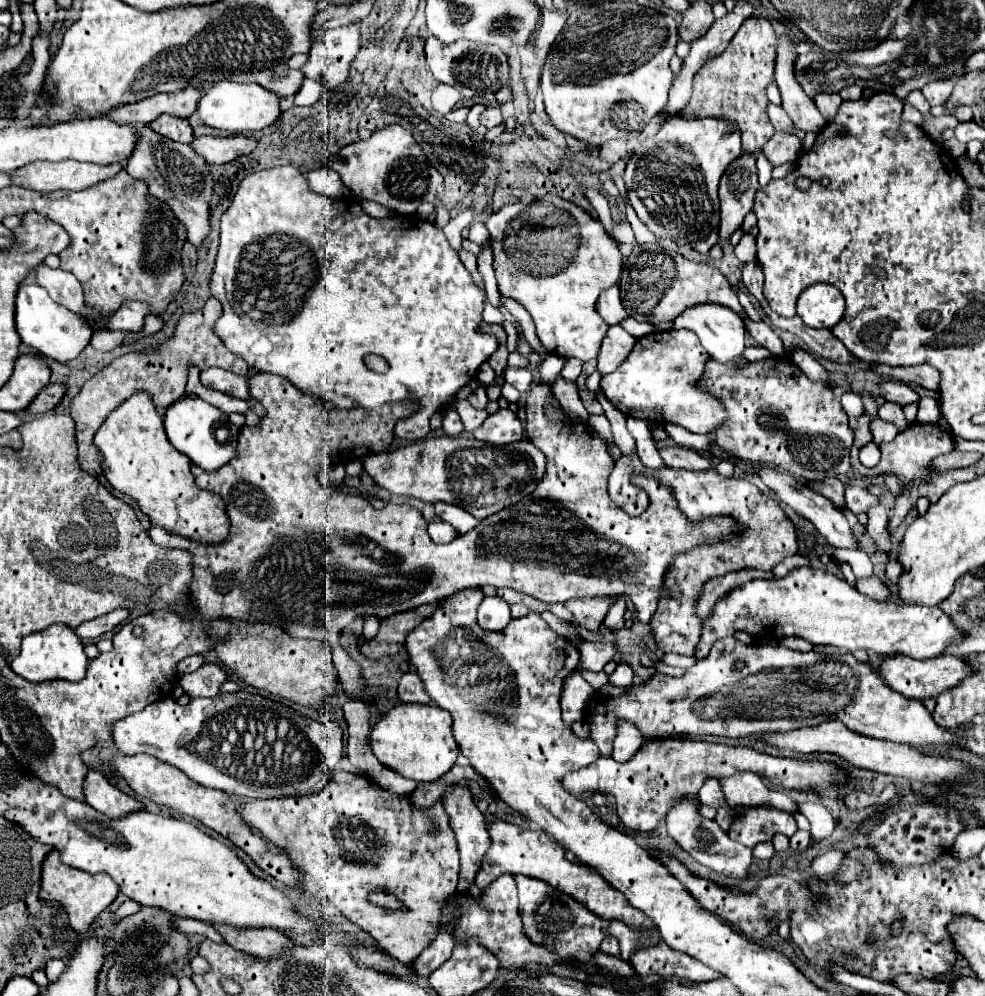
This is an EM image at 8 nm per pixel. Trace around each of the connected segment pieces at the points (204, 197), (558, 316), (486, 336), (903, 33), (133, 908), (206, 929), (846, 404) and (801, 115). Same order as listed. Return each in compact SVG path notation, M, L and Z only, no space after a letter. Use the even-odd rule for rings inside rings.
M141 127L139 135L139 143L135 147L137 151L133 151L125 171L135 179L145 181L149 185L149 193L159 201L167 203L175 219L185 227L187 241L195 249L201 247L201 243L209 237L209 201L215 185L209 165L201 155L193 151L191 145L183 145L167 137L161 137L149 127Z
M557 195L533 199L527 205L525 203L505 205L497 213L493 213L485 225L491 235L491 247L495 257L493 267L499 291L503 297L517 301L529 311L543 347L551 355L559 355L563 359L569 357L575 357L579 361L595 359L609 329L609 325L597 313L595 303L597 297L605 289L619 283L621 277L621 253L617 249L617 241L587 211Z
M291 165L265 169L265 171L247 175L241 181L231 207L221 217L221 245L217 253L215 271L211 277L211 295L219 299L223 305L223 315L215 325L215 333L223 339L227 349L243 357L249 363L249 367L257 371L289 377L291 383L295 383L295 387L301 387L301 391L319 395L323 401L331 401L335 407L341 407L341 409L351 409L351 407L375 409L377 405L383 405L387 401L417 403L417 411L411 417L399 419L395 425L395 435L403 441L425 439L425 435L429 433L431 415L439 411L439 407L447 407L453 401L453 395L475 377L481 363L485 363L499 347L495 335L479 331L479 325L483 323L483 305L487 301L485 289L473 283L471 273L459 261L457 251L449 245L441 229L437 229L433 223L425 219L419 219L417 215L413 215L413 219L401 217L401 215L387 217L387 219L373 219L363 211L361 203L353 199L335 199L335 197L327 197L311 191L305 175ZM369 353L381 355L391 367L389 373L381 375L367 369L363 363L363 357Z
M899 17L895 23L893 23L893 29L891 30L891 36L896 38L904 38L911 33L911 26L907 21L907 17Z
M127 899L113 915L115 917L129 917L129 915L133 915L133 913L137 913L141 909L141 905L139 903L135 903L135 901L131 901L131 899Z
M175 917L175 929L189 935L189 933L201 933L213 941L223 941L223 937L207 923L197 921L197 919L185 919L185 917Z
M845 393L843 395L843 409L849 417L861 417L865 411L863 411L863 401L861 397L857 397L855 393Z
M781 37L777 45L777 63L775 63L775 81L781 91L781 107L793 119L797 131L815 131L819 133L825 125L819 109L811 99L805 97L805 91L795 83L791 73L791 63L795 61L795 45L789 37Z

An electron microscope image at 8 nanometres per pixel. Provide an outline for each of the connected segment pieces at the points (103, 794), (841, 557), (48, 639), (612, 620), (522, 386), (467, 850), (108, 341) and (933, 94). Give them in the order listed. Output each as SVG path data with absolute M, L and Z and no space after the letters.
M89 769L85 775L83 793L85 793L85 801L97 811L105 813L107 817L123 817L131 811L143 809L143 803L121 793L103 777L103 773L95 769Z
M837 549L835 551L835 561L847 561L853 567L853 573L857 579L861 577L873 577L873 563L871 559L861 553L861 551L851 551L851 549Z
M49 625L39 633L31 633L23 639L21 653L13 659L11 669L27 681L79 681L85 677L89 667L89 659L83 651L83 643L67 625Z
M615 597L615 607L611 607L611 611L607 613L607 619L603 621L603 625L611 631L623 629L623 613L625 613L625 599Z
M507 367L505 371L505 381L511 383L515 389L519 391L527 391L533 383L533 375L529 369L521 369L521 367Z
M457 783L455 789L447 791L443 795L443 801L447 805L447 813L451 815L451 827L457 835L457 841L459 841L459 853L461 853L461 871L459 871L459 885L457 885L457 893L459 897L461 895L467 895L469 887L475 883L475 875L481 867L481 859L483 855L487 853L489 845L491 845L491 837L487 833L487 825L485 825L485 817L483 813L477 809L477 805L473 803L473 797L471 793L463 787L463 783Z
M95 331L91 345L97 351L111 351L123 343L125 335L127 335L127 331Z
M955 73L953 77L947 77L947 79L937 79L937 81L931 81L923 87L923 95L925 99L929 101L931 107L935 105L943 105L943 101L951 95L955 83L963 77L963 73Z

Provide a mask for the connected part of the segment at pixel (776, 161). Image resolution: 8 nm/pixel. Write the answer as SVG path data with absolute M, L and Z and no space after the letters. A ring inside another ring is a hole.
M775 132L771 139L762 147L774 167L785 163L794 163L801 153L802 141L794 134Z

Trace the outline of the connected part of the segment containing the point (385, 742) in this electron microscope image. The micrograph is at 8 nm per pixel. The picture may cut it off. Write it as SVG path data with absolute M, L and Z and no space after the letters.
M399 703L391 707L369 733L375 757L389 769L413 781L437 781L457 761L459 747L451 733L451 715L435 705Z

